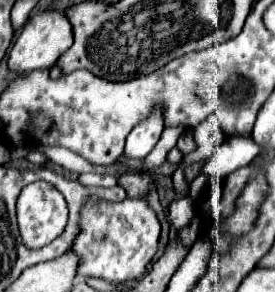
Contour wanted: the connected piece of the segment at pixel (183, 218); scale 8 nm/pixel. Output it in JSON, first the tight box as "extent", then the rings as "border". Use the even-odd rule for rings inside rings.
{"extent":[168,198,194,230],"border":[[[176,198],[168,204],[168,216],[170,216],[170,222],[176,230],[182,230],[194,216],[194,204],[192,204],[192,198]]]}

